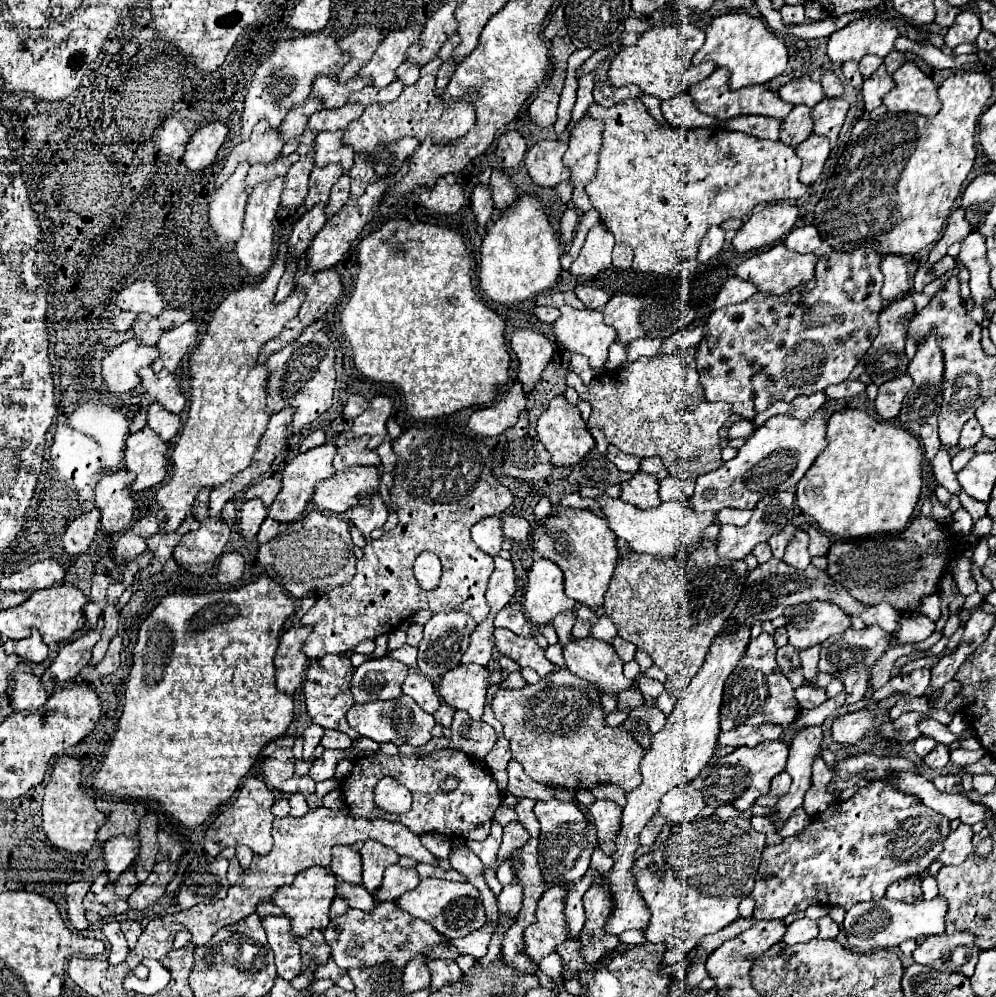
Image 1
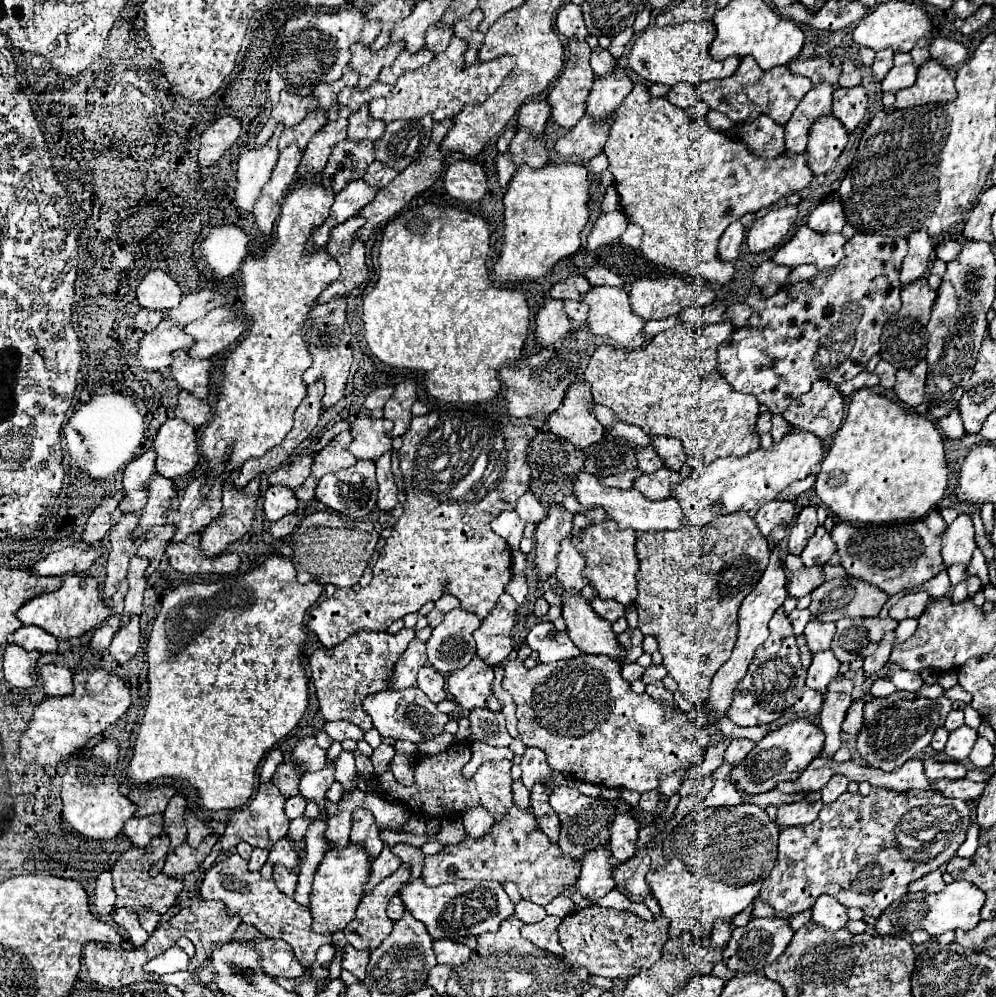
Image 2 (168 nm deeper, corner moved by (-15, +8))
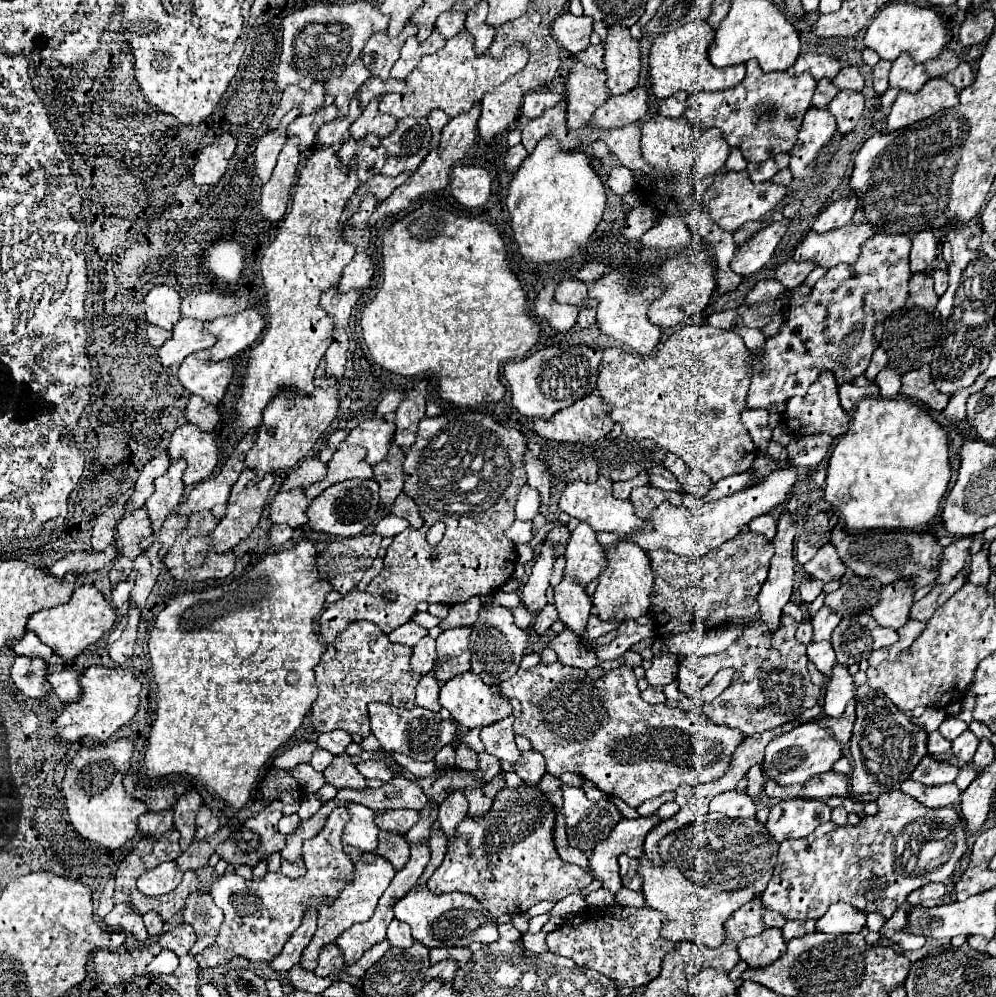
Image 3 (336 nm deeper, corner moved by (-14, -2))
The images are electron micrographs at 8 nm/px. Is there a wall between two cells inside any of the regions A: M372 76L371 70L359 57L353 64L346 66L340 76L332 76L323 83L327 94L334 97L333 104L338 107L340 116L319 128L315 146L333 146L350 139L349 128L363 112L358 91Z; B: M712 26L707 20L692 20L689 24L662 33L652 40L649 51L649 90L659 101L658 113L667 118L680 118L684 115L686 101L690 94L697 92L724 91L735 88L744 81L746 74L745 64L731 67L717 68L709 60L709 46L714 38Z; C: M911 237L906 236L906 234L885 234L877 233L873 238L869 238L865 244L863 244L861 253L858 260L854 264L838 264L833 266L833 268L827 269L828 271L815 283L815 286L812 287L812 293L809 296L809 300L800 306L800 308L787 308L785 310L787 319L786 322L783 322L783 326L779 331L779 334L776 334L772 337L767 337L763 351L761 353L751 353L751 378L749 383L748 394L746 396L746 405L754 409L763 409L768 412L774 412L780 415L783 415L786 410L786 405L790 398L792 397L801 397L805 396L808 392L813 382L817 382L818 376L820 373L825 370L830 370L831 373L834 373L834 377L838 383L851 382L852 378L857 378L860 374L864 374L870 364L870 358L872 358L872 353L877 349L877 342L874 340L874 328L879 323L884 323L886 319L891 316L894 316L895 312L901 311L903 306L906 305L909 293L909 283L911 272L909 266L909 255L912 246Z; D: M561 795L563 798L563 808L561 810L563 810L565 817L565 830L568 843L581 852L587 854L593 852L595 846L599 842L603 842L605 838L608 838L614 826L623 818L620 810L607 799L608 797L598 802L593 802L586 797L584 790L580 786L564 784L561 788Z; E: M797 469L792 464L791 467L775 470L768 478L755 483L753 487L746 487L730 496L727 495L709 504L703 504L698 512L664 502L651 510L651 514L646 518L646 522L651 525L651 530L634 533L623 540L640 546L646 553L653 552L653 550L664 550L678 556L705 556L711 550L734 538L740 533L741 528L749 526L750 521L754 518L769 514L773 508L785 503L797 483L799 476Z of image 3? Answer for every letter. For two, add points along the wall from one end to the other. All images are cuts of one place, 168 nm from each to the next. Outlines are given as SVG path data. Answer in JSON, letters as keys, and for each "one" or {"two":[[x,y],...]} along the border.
{"A":{"two":[[357,96],[355,95],[349,102],[346,113],[340,115]]},"B":{"two":[[689,94],[683,90],[678,90],[668,97],[658,100]]},"C":"one","D":"one","E":"one"}

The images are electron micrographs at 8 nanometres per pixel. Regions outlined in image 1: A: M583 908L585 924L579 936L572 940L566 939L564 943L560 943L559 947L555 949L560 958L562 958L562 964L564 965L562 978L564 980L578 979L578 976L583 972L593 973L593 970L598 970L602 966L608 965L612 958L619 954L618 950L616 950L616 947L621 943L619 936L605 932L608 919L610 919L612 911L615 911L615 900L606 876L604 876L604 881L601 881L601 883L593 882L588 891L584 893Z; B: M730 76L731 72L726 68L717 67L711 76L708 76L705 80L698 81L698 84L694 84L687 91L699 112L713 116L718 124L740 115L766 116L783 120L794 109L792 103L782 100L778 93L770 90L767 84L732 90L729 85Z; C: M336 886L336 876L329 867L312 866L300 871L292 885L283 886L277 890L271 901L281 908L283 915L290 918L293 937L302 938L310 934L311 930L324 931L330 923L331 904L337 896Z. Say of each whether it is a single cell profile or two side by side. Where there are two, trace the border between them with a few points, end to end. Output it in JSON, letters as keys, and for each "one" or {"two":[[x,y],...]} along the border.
{"A":{"two":[[577,938],[579,939],[580,953],[586,963],[592,963],[615,949]]},"B":"one","C":"one"}

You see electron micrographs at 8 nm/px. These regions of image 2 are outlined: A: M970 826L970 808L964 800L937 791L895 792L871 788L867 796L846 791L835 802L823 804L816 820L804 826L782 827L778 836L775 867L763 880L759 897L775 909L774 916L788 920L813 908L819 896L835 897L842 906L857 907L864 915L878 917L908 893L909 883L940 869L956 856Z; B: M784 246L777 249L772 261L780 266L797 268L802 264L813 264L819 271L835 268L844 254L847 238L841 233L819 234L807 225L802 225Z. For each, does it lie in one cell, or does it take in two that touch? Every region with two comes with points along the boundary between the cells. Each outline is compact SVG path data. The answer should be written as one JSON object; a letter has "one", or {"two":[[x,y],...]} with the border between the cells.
{"A":"one","B":"one"}

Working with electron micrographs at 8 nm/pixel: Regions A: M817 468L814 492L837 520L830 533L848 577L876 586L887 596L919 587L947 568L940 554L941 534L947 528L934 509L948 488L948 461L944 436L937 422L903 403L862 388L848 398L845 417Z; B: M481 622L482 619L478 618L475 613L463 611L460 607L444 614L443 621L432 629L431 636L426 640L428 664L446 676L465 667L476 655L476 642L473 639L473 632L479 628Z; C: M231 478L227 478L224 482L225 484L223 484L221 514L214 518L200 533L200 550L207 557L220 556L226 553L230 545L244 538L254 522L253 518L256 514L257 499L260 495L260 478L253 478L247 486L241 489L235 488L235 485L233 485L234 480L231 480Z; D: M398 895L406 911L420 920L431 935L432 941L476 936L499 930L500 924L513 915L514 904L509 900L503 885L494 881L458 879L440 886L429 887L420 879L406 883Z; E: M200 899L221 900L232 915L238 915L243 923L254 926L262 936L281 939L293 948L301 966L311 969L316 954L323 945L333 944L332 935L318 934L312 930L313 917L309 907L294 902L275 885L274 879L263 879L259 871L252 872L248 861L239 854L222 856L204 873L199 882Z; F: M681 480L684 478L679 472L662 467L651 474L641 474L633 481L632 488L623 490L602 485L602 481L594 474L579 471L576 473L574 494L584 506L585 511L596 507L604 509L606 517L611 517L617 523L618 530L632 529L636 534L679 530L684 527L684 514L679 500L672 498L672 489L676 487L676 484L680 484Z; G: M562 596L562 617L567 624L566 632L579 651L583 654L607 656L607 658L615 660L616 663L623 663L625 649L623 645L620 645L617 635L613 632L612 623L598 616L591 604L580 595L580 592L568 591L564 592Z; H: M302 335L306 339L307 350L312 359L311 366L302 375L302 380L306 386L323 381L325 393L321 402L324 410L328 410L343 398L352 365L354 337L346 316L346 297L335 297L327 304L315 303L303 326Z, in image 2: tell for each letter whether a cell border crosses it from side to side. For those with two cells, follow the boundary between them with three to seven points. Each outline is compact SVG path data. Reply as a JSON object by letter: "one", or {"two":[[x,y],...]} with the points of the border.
{"A":{"two":[[933,509],[919,520],[895,520],[878,524],[853,524],[842,520],[837,522]]},"B":"one","C":"one","D":"one","E":"one","F":{"two":[[632,488],[652,500],[671,497]]},"G":"one","H":"one"}

